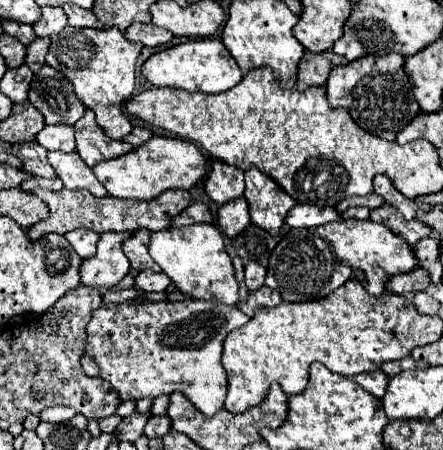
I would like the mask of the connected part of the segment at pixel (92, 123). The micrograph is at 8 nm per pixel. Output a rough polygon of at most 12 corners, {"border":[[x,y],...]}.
{"border":[[93,111],[73,125],[77,153],[89,165],[129,153],[133,145],[105,137]]}

